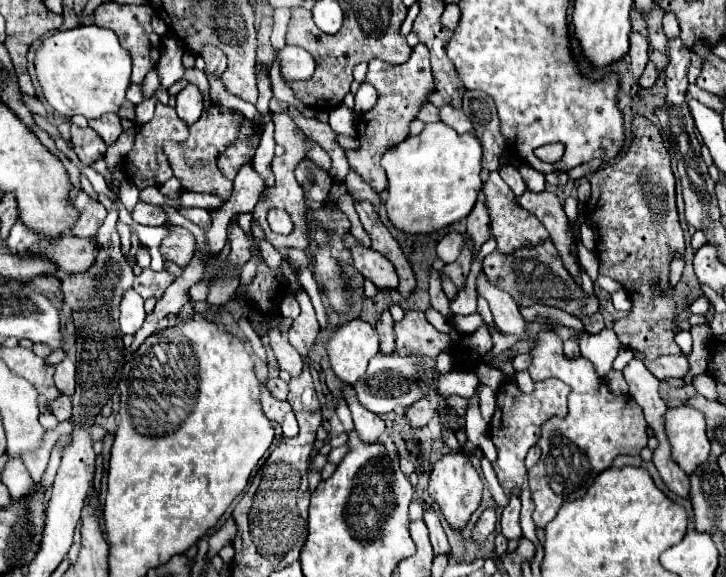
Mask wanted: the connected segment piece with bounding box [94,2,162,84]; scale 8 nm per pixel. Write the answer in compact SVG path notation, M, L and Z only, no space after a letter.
M104 2L94 12L94 24L100 28L112 30L118 36L124 50L130 52L130 56L132 56L132 84L142 84L146 74L152 68L156 68L158 58L160 58L162 38L152 30L150 18L152 18L150 6L128 6L128 4L118 4L118 2Z

